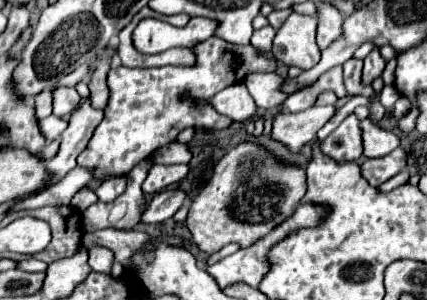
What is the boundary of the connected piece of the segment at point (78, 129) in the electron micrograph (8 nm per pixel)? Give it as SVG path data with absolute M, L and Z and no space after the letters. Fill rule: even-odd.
M89 100L81 102L79 108L71 114L69 128L61 134L61 148L57 156L47 162L47 168L53 174L53 178L49 180L51 184L59 182L69 170L77 166L75 162L77 156L85 150L85 146L89 144L89 138L93 136L101 120L103 120L103 110L93 108Z

